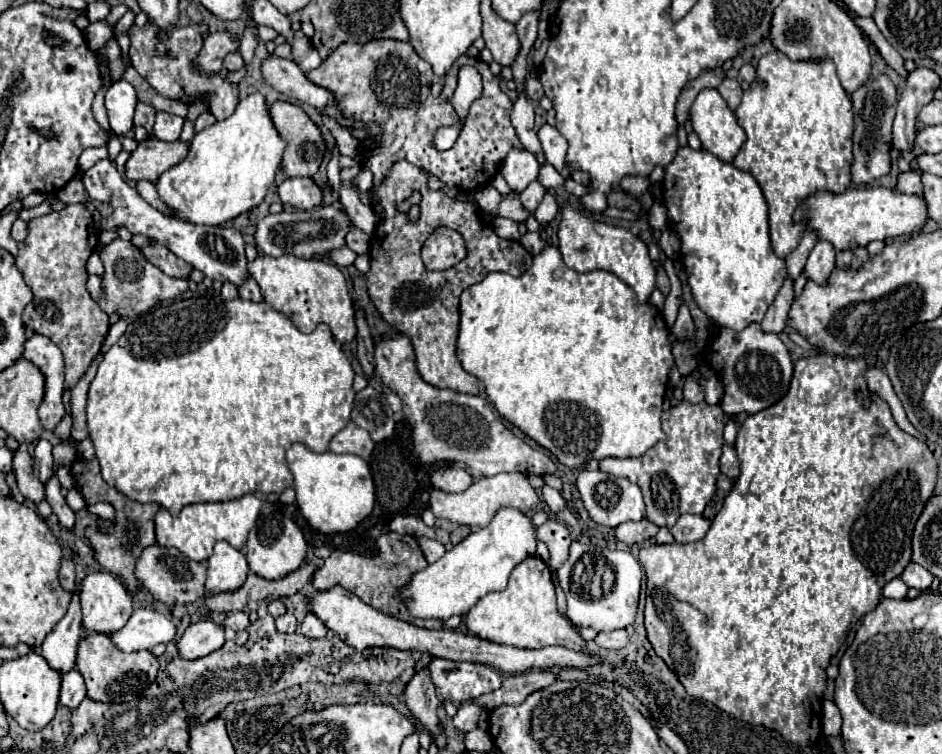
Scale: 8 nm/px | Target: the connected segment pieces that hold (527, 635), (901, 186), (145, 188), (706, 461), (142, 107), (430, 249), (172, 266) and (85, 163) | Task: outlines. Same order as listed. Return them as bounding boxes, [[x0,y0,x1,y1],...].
[[466,557,586,649],[896,171,922,193],[134,181,168,213],[600,401,728,529],[134,102,156,137],[422,229,466,271],[142,241,194,277],[78,145,108,171]]

